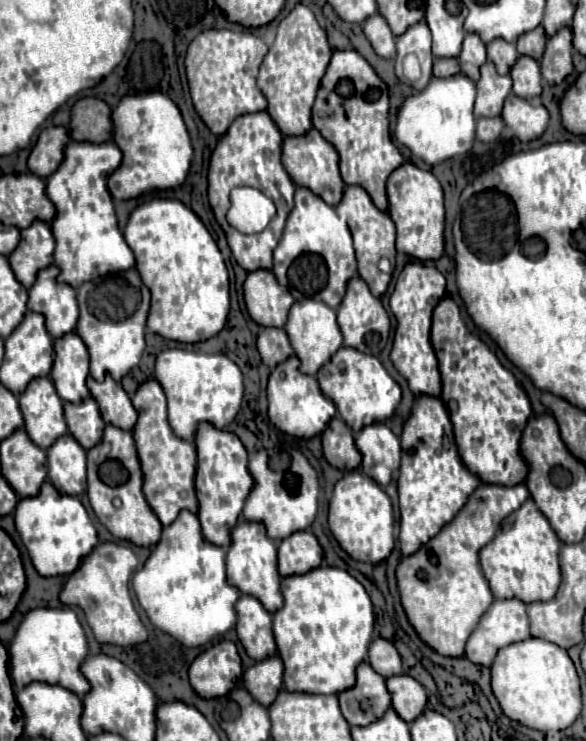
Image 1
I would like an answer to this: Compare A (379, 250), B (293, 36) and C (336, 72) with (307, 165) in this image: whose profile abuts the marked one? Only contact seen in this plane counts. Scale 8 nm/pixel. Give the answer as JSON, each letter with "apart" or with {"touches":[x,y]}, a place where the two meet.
{"A":{"touches":[341,197]},"B":{"touches":[298,134]},"C":{"touches":[335,150]}}

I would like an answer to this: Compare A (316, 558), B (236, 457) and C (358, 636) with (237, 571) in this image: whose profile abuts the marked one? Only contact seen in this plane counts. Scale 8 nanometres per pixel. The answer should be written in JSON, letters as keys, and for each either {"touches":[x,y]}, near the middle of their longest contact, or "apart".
{"A":{"touches":[277,561]},"B":{"touches":[230,532]},"C":{"touches":[282,595]}}

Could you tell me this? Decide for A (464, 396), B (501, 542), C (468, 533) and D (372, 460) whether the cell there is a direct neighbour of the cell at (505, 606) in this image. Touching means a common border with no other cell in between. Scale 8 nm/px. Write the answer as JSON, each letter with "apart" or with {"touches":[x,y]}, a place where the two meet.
{"A":"apart","B":{"touches":[510,598]},"C":{"touches":[475,625]},"D":"apart"}

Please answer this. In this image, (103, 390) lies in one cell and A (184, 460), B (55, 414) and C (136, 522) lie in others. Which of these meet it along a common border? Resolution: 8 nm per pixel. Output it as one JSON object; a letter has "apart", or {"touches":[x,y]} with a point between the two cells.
{"A":{"touches":[135,410]},"B":"apart","C":{"touches":[118,427]}}

